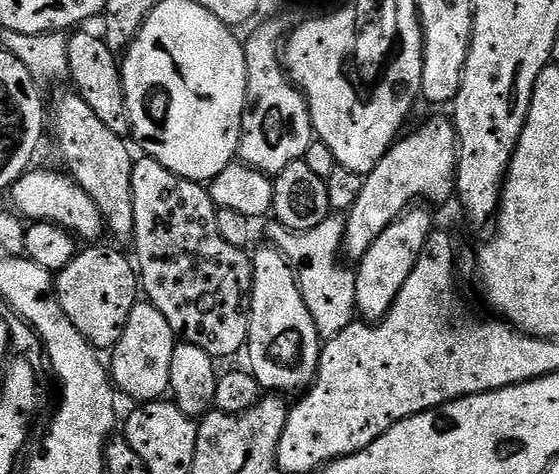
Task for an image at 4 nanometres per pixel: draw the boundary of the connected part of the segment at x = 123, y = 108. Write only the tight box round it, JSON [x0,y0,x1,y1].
[67,31,131,139]

